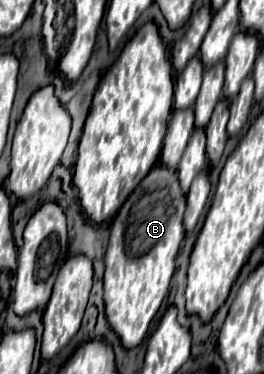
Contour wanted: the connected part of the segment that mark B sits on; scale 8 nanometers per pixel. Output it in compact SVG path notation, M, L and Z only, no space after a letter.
M155 165L143 177L141 185L127 197L111 223L109 245L105 251L103 301L107 321L125 349L133 349L145 339L149 323L169 291L175 257L185 235L183 211L185 195L179 187L177 173L165 165Z

